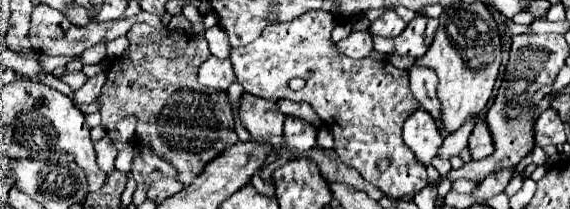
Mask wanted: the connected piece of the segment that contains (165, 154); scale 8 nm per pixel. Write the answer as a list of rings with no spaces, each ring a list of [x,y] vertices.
[[[133,24],[127,32],[129,48],[119,58],[119,68],[115,68],[113,76],[107,76],[107,84],[101,90],[101,126],[109,132],[113,130],[123,118],[135,116],[137,118],[137,138],[145,140],[149,150],[159,158],[167,160],[169,164],[179,168],[179,182],[189,186],[193,178],[203,170],[203,166],[219,156],[225,148],[237,142],[235,134],[235,120],[231,112],[231,102],[225,90],[213,90],[197,82],[197,68],[205,62],[211,52],[205,40],[199,40],[195,34],[181,36],[171,30],[155,30],[149,24]]]

